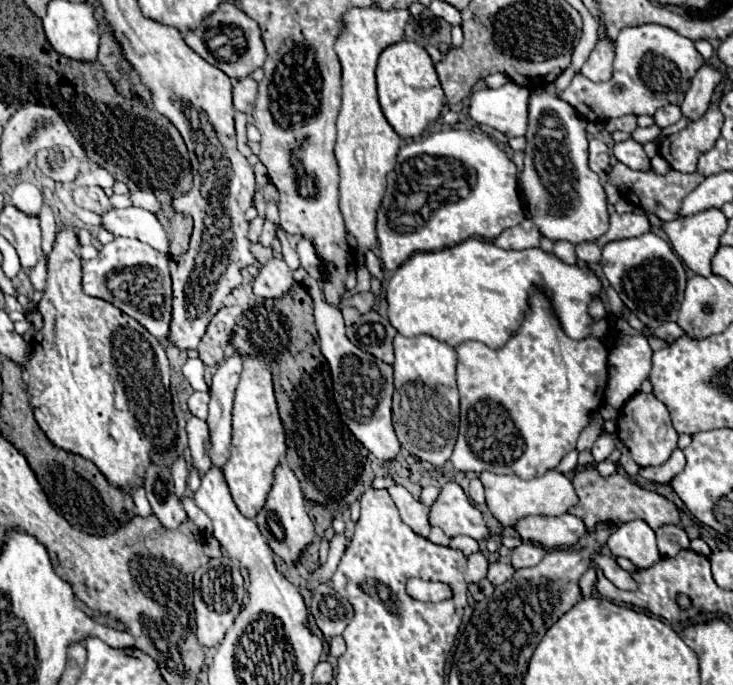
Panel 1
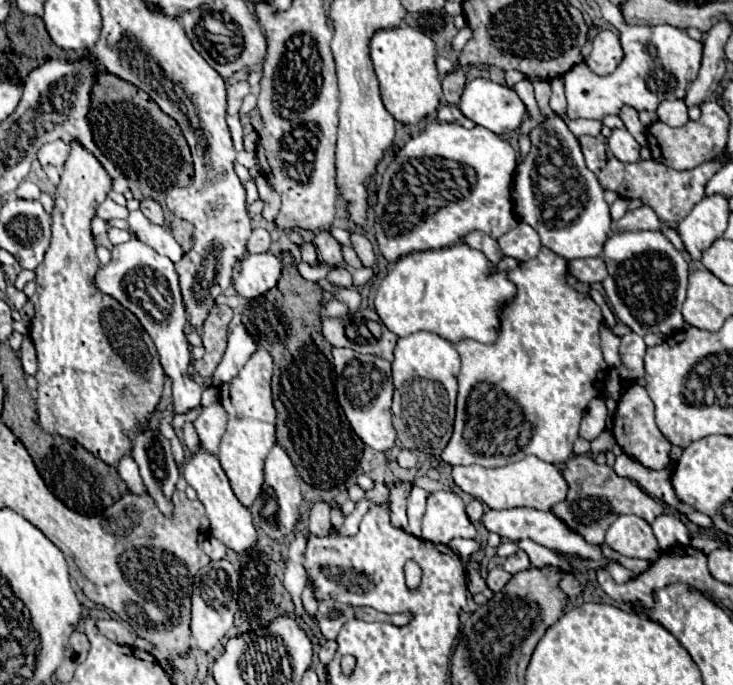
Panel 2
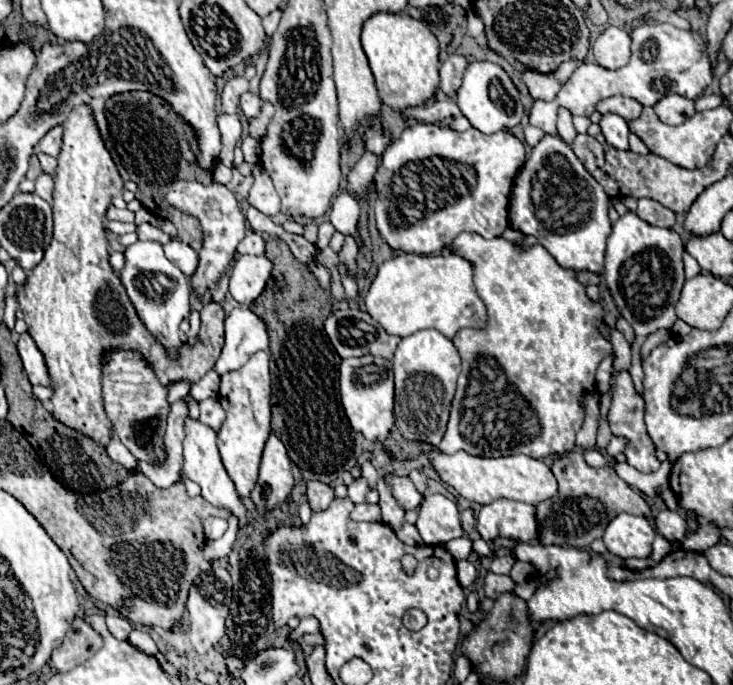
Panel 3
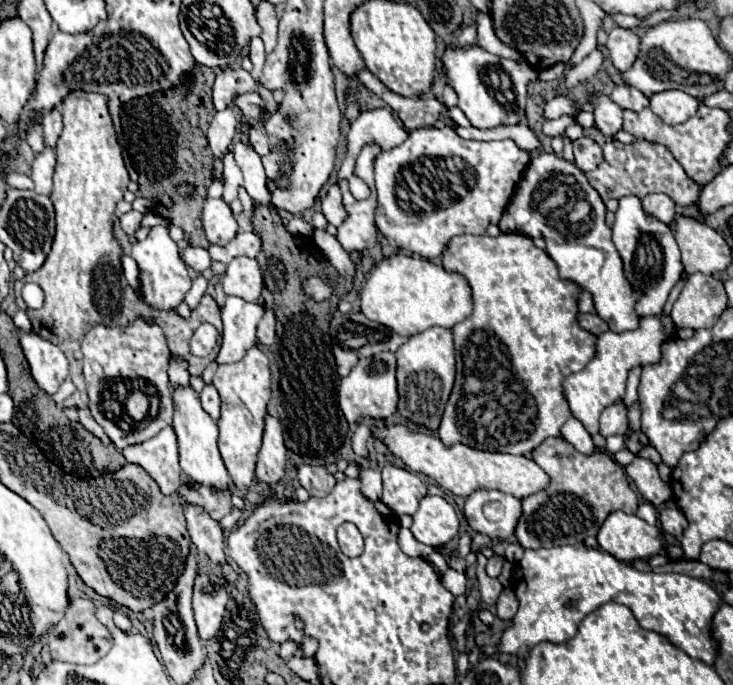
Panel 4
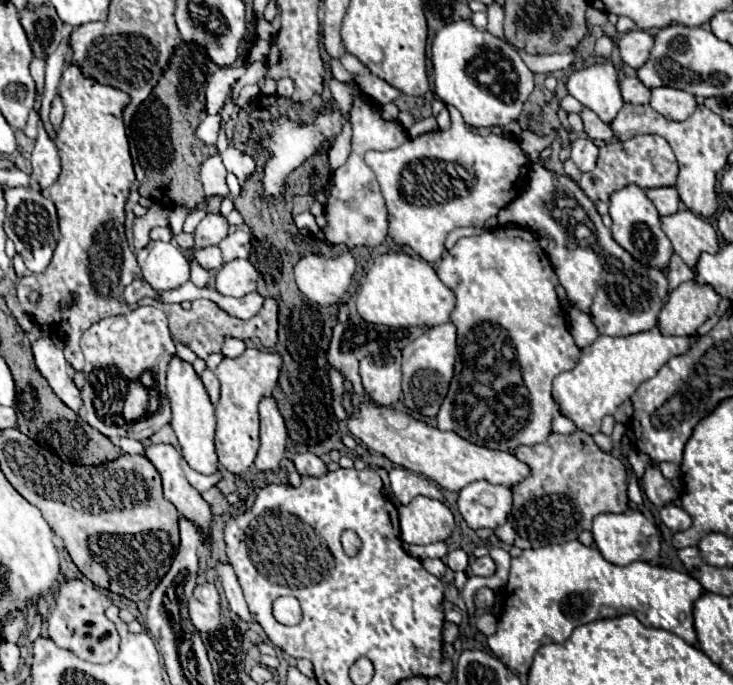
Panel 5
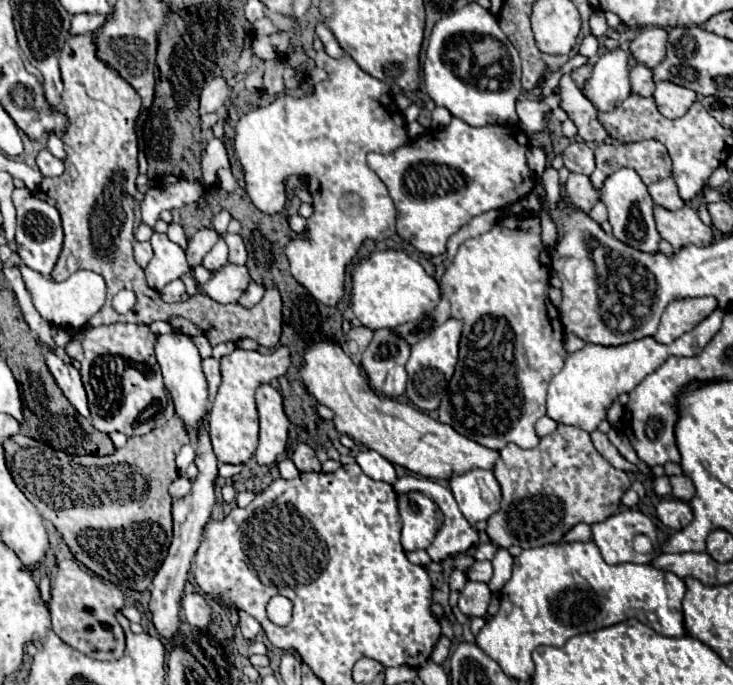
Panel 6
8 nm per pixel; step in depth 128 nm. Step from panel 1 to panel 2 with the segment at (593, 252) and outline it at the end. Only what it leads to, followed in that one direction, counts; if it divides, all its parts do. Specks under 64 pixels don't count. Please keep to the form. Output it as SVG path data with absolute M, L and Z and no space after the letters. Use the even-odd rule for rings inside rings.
M602 258L570 260L568 266L570 266L572 276L574 276L578 282L584 282L584 284L590 284L590 286L596 284L596 282L602 282L602 280L606 278L606 274L608 274Z

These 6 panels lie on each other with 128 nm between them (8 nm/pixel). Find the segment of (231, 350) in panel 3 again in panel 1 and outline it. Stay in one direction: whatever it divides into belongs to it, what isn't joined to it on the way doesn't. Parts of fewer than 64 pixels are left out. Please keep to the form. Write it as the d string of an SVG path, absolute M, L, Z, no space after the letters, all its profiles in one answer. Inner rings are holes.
M232 354L226 358L210 386L210 412L208 412L208 426L210 426L210 438L212 438L212 450L210 458L214 466L222 468L224 460L228 458L228 440L230 440L230 412L232 412L232 402L234 402L234 390L238 384L238 376L242 372L242 362L244 356Z

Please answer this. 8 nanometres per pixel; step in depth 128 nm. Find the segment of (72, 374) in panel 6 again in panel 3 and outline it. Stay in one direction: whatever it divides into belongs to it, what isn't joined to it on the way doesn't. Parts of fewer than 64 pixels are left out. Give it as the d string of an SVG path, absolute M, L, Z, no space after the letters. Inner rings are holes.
M28 332L20 334L20 338L18 338L18 352L20 352L20 358L22 358L22 362L24 362L24 370L26 370L28 378L30 378L30 382L32 382L34 386L40 384L40 386L46 386L46 388L48 388L48 386L52 384L52 382L50 382L48 366L46 366L46 362L44 362L42 352L38 350L36 342L32 340L32 336L30 336Z

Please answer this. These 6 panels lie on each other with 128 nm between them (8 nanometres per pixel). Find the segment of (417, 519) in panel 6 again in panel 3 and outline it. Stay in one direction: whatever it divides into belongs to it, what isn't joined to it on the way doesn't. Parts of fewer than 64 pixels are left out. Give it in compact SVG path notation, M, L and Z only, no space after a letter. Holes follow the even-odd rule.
M432 494L422 500L416 528L424 544L434 546L438 542L448 542L462 536L462 526L458 518L458 508L452 500L442 494Z

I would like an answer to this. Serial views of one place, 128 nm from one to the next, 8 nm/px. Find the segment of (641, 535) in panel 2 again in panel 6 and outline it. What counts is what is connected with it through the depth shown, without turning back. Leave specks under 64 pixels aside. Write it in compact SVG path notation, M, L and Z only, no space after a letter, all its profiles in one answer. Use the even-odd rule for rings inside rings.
M624 510L604 522L592 524L592 540L608 564L648 564L654 554L638 554L632 546L638 534L648 536L656 544L656 526L640 510Z

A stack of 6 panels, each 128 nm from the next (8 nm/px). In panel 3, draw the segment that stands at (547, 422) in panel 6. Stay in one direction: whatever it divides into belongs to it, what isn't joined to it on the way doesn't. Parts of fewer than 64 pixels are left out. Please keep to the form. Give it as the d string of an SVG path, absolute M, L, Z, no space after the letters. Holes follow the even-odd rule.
M588 448L588 450L582 450L582 454L584 454L584 460L590 464L590 466L594 466L594 468L600 468L600 466L606 466L608 464L608 460L602 456L602 452L598 452L596 448Z

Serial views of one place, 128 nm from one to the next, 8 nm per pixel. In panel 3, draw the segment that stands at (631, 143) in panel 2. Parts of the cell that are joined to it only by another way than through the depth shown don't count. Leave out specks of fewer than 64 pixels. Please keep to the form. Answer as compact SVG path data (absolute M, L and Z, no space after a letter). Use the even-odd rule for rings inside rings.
M608 112L602 116L602 120L598 122L600 128L602 128L602 134L606 138L606 142L618 150L628 150L628 124L622 116L614 114L614 112Z

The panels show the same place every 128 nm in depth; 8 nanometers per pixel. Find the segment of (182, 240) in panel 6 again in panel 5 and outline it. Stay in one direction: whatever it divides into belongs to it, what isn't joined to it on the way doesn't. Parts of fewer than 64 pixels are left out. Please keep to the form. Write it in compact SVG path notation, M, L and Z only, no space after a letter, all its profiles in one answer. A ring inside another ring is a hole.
M186 250L186 252L188 252L188 256L190 256L190 268L192 268L192 278L190 278L190 280L192 280L196 286L206 286L206 284L210 282L210 272L204 270L204 268L196 262L192 250Z

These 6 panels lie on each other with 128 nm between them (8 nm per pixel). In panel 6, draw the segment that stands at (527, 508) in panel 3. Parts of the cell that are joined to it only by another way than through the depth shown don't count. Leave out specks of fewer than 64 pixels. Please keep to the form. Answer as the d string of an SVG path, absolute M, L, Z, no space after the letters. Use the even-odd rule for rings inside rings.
M474 468L466 474L452 476L448 482L460 506L460 512L470 524L488 520L492 512L500 508L500 486L490 470Z

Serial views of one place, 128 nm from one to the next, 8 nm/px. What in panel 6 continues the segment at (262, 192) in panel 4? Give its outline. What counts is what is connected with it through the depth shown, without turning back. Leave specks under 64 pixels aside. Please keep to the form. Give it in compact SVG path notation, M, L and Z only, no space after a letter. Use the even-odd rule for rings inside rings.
M212 138L202 154L202 176L204 176L206 186L212 186L216 182L216 172L220 168L230 168L228 154L222 140Z

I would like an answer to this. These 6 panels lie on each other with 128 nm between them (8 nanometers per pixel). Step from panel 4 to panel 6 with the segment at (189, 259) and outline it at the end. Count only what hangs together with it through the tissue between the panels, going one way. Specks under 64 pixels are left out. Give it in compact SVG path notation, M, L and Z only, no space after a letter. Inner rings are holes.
M218 240L218 242L214 244L214 248L206 254L202 266L208 268L210 272L216 272L216 270L220 270L224 264L228 264L228 246L224 244L224 240Z

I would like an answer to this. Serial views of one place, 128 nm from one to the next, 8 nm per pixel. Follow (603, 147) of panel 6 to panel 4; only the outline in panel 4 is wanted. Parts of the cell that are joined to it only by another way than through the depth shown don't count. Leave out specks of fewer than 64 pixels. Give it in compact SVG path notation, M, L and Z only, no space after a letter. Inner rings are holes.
M606 140L604 144L604 162L586 174L590 186L598 190L602 200L618 200L622 196L634 194L638 198L644 198L650 192L664 192L668 194L676 204L680 206L692 206L698 198L698 186L692 182L684 168L674 160L672 152L650 140L636 140L632 144L622 144L618 140Z

